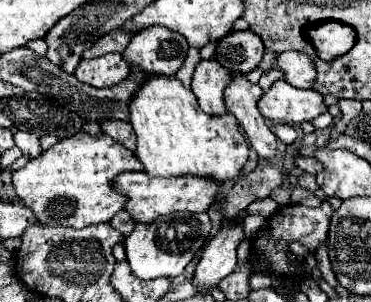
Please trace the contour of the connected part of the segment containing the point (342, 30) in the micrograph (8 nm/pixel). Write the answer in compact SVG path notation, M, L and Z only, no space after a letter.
M319 21L303 31L303 37L311 41L319 59L333 61L355 45L355 31L339 21Z

